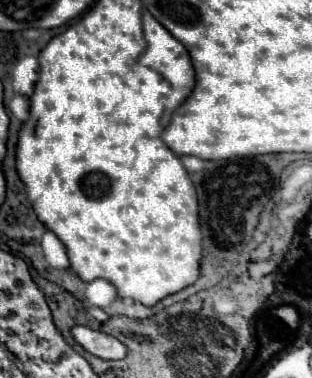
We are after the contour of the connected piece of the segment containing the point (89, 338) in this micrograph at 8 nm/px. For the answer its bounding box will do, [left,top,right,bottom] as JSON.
[72,325,128,359]

